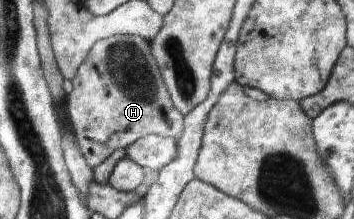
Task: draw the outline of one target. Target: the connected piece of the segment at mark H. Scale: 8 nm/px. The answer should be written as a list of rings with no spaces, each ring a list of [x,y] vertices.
[[[111,36],[105,40],[99,40],[95,43],[93,51],[90,55],[86,57],[86,60],[79,66],[75,77],[72,79],[73,89],[71,93],[67,95],[68,103],[68,115],[70,116],[70,123],[72,125],[72,131],[74,132],[74,139],[77,142],[78,148],[81,150],[85,161],[94,169],[100,163],[103,163],[116,149],[124,149],[128,145],[131,145],[134,141],[137,141],[140,137],[157,134],[163,137],[172,137],[177,141],[182,136],[184,130],[184,115],[175,109],[173,102],[171,101],[170,95],[165,89],[161,74],[159,73],[159,68],[155,63],[155,58],[152,56],[151,42],[144,40],[139,36]]]

